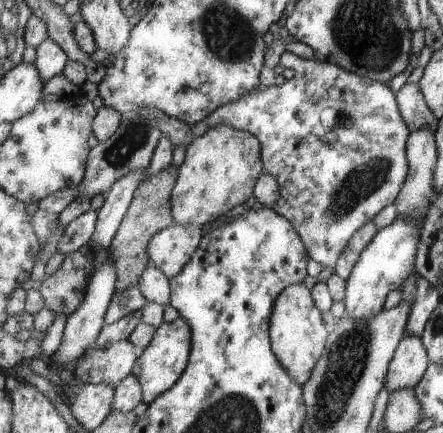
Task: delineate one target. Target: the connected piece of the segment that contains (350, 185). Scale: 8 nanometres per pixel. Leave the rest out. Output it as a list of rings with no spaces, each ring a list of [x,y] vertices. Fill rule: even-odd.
[[[291,52],[285,53],[281,57],[281,63],[287,65],[287,67],[291,67],[291,71],[295,71],[291,73],[297,73],[297,75],[292,74],[282,86],[269,87],[259,84],[241,99],[216,109],[209,117],[206,117],[203,121],[193,126],[191,138],[205,135],[210,129],[221,124],[233,126],[235,129],[243,130],[244,132],[251,132],[255,137],[258,137],[262,143],[262,160],[266,166],[266,172],[276,177],[281,185],[281,199],[279,199],[277,205],[274,207],[275,211],[279,215],[286,217],[295,226],[295,229],[298,230],[311,260],[318,261],[325,267],[334,268],[338,264],[342,253],[346,251],[346,247],[350,244],[350,239],[355,233],[368,221],[374,220],[386,207],[395,204],[399,193],[402,192],[403,184],[406,183],[407,176],[410,173],[410,165],[406,152],[408,140],[411,135],[410,127],[403,119],[396,94],[383,82],[361,77],[359,74],[347,71],[341,66],[329,62],[322,62],[317,59],[301,59],[301,57],[295,54],[293,55]]]

